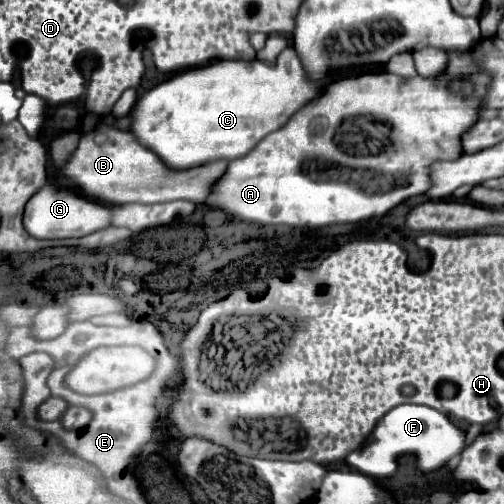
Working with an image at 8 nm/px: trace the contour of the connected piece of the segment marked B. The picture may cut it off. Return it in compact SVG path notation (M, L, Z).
M98 125L82 135L78 149L62 167L68 183L90 199L106 205L124 203L166 203L186 199L194 205L206 205L212 185L224 175L226 159L198 165L192 169L172 169L154 151L140 145L132 131L120 131L110 125Z

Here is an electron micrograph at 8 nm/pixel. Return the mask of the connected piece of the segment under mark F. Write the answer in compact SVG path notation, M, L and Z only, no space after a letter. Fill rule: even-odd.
M398 405L376 423L372 437L368 437L360 449L352 451L346 457L346 463L364 475L386 479L396 473L398 459L402 455L414 455L422 471L434 471L444 467L454 455L462 451L464 437L466 433L452 425L450 419L436 409L426 405Z

